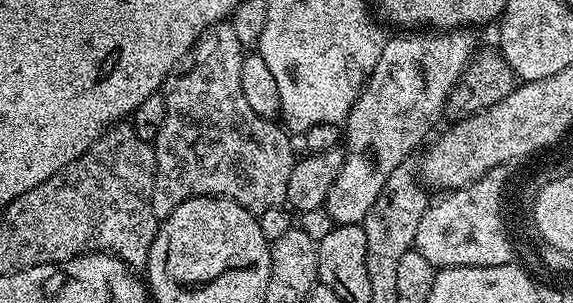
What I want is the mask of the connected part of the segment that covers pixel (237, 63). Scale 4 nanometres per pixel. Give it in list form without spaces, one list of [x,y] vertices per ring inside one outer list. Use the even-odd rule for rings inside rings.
[[[231,22],[215,23],[203,31],[200,39],[164,83],[162,94],[166,101],[166,121],[162,121],[162,129],[154,140],[156,180],[152,208],[157,220],[167,219],[187,199],[197,199],[203,195],[233,199],[253,213],[279,207],[285,202],[290,169],[294,169],[298,155],[292,152],[289,132],[279,122],[258,117],[258,113],[250,109],[242,93],[242,61],[245,54],[246,49],[238,41],[238,33],[234,33]]]

